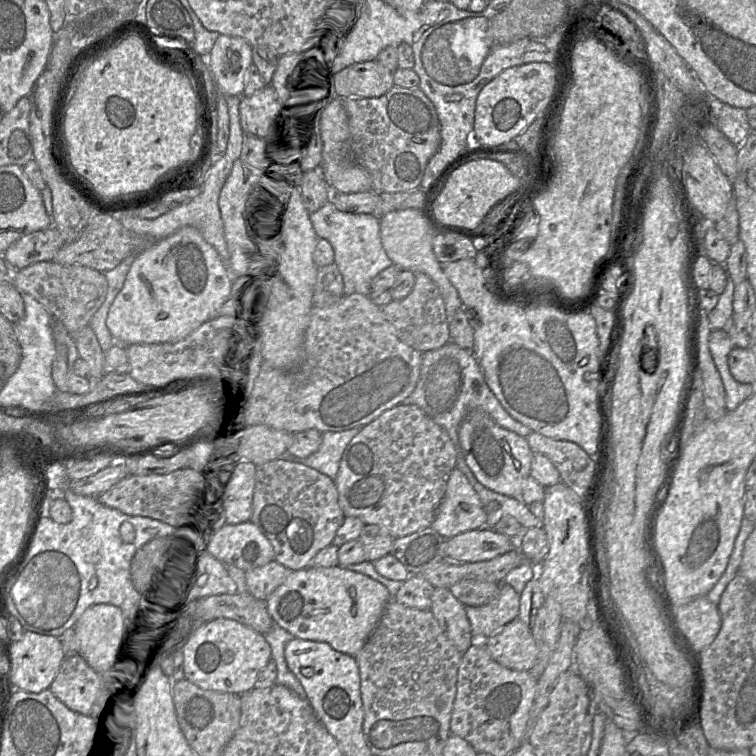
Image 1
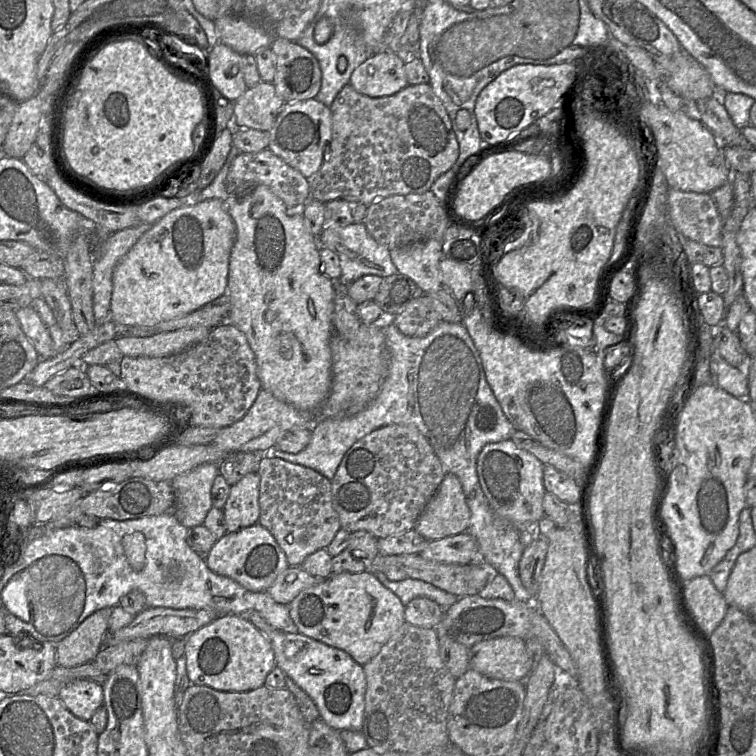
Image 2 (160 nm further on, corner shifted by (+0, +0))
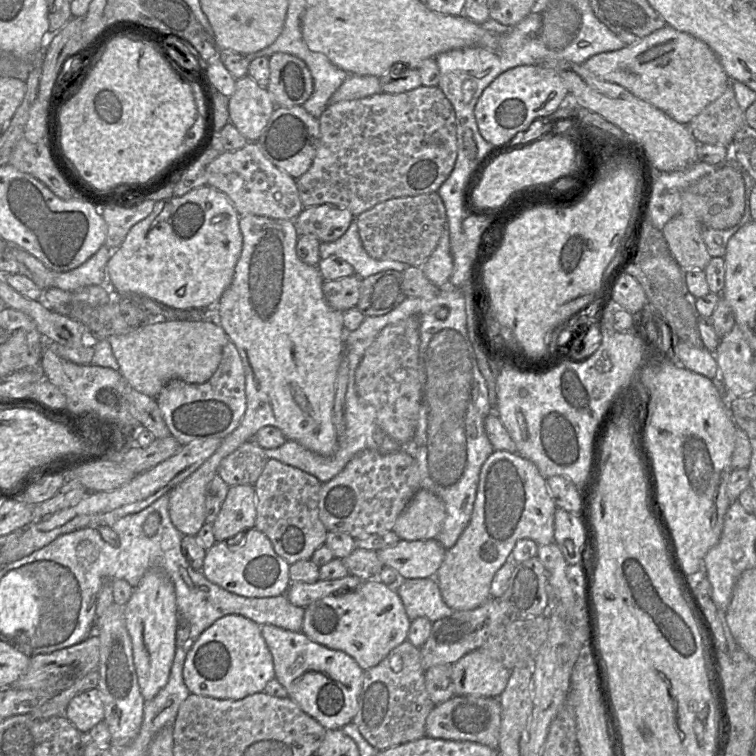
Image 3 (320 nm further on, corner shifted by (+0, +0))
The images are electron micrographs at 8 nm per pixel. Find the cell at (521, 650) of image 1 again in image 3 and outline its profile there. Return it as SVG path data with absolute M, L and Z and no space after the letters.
M476 649L450 665L454 695L498 697L505 689L510 670L499 660Z

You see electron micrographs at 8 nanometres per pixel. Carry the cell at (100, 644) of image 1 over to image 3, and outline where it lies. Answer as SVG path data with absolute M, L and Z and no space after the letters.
M159 569L147 571L124 606L124 617L132 643L138 684L144 700L148 701L166 685L176 651L179 614L171 580Z

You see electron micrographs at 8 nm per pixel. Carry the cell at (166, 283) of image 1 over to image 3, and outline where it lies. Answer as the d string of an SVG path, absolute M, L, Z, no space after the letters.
M204 185L181 197L155 202L151 214L134 225L106 265L109 289L118 297L140 295L173 309L215 307L230 286L242 251L240 215L223 192Z

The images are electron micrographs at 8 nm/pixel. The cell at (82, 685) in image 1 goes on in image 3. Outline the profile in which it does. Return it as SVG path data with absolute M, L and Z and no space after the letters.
M90 689L73 697L66 718L83 734L87 734L104 719L104 702L98 689Z

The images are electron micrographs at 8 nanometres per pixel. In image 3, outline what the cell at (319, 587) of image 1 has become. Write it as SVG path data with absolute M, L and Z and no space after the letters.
M373 578L362 581L352 590L326 596L306 606L301 632L319 644L347 653L367 670L407 640L410 623L394 587Z

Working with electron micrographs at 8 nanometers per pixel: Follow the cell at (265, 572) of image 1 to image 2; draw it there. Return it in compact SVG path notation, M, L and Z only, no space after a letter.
M288 566L266 591L277 603L288 605L301 591L324 579L310 575L300 566Z

